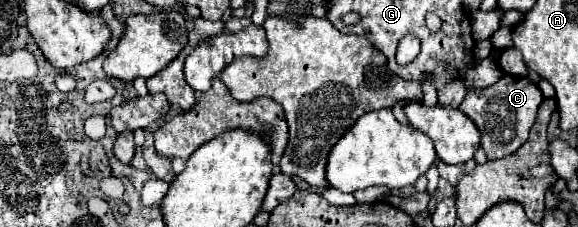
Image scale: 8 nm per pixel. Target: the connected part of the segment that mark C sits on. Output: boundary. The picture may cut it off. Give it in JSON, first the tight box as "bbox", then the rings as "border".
{"bbox":[461,74,543,160],"border":[[[505,74],[493,86],[469,88],[465,94],[465,100],[461,102],[461,110],[477,124],[481,132],[481,146],[487,158],[497,160],[507,154],[513,154],[527,141],[541,102],[543,102],[543,94],[529,78]]]}

